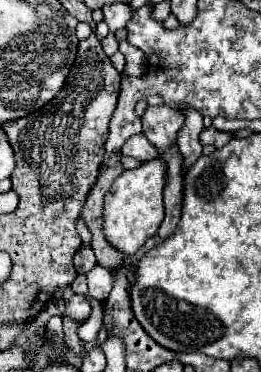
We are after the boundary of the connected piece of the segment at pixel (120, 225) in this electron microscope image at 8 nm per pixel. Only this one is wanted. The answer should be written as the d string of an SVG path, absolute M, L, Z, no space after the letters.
M152 159L142 163L138 169L132 171L124 171L108 189L108 193L104 195L104 237L106 241L118 249L124 255L134 255L138 253L138 249L144 245L144 241L148 241L150 237L154 237L160 229L160 223L164 219L164 199L162 199L162 191L164 191L164 183L166 183L166 165L162 159Z

